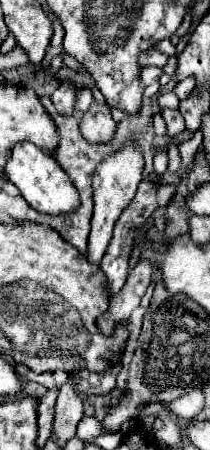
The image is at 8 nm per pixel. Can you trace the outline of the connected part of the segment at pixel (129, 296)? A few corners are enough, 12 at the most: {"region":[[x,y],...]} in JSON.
{"region":[[139,259],[107,313],[97,319],[105,335],[129,319],[151,281],[149,259]]}

